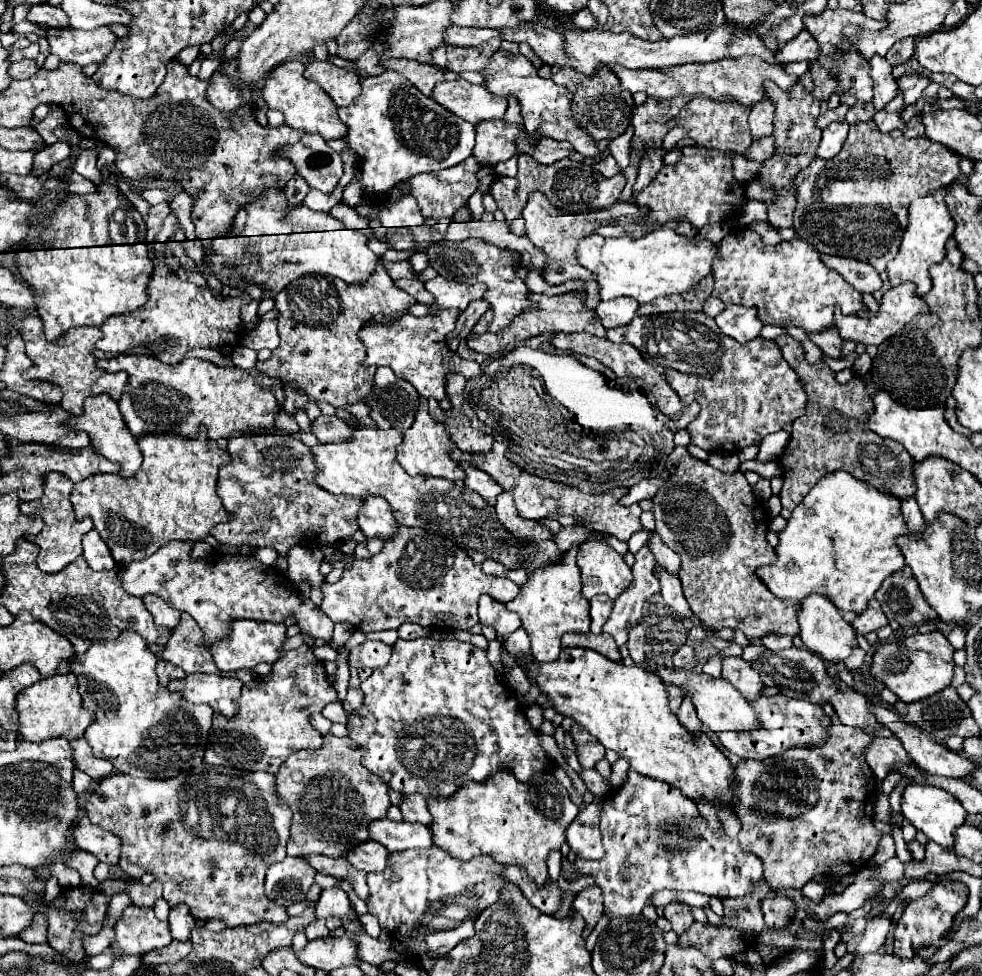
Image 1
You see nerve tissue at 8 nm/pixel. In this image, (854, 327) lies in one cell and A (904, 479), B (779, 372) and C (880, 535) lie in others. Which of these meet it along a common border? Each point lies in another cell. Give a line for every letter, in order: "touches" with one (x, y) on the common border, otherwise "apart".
A: apart
B: apart
C: apart

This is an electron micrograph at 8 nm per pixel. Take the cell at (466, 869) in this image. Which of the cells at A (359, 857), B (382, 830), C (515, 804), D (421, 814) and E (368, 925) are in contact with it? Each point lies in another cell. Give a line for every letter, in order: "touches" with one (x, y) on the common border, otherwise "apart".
A: touches (385, 869)
B: touches (413, 848)
C: touches (470, 858)
D: apart
E: touches (377, 919)

